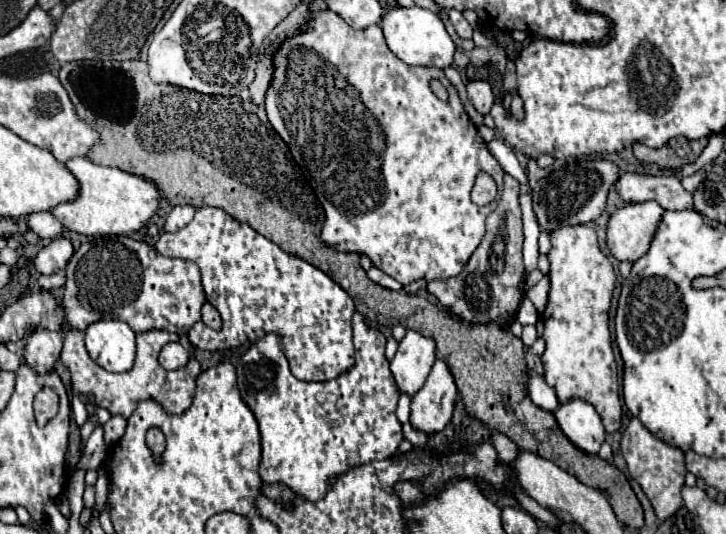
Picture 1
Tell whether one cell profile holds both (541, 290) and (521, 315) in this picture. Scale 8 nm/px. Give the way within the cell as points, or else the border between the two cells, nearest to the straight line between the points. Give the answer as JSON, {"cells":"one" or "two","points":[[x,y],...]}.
{"cells":"two","points":[[525,296],[529,298],[529,300],[531,300],[531,302],[535,305],[537,312],[541,314]]}

